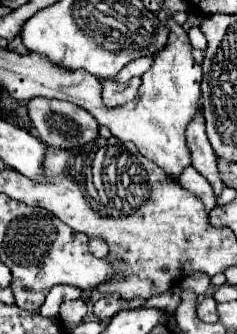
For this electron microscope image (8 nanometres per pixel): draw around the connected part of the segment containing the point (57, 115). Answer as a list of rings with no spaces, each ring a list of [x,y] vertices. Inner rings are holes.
[[[34,97],[26,103],[28,107],[28,117],[36,131],[40,133],[40,139],[46,145],[60,147],[60,149],[72,149],[80,147],[84,143],[90,143],[92,139],[98,137],[98,123],[96,119],[82,107],[70,103],[70,101],[58,101],[58,99],[44,99],[44,97]]]

